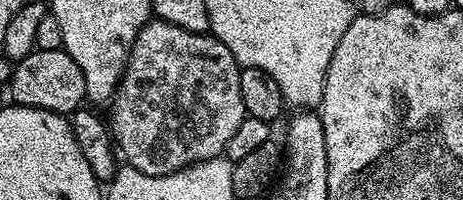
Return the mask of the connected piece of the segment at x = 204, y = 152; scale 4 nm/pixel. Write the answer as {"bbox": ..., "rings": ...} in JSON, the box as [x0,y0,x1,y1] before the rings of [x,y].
{"bbox":[108,21,247,175],"rings":[[[161,21],[147,23],[146,26],[140,29],[140,33],[132,45],[126,67],[122,71],[122,80],[119,81],[118,88],[114,90],[112,100],[114,112],[108,115],[110,133],[114,137],[114,142],[121,158],[129,166],[140,169],[140,173],[148,173],[149,175],[171,175],[177,171],[182,171],[185,167],[192,166],[193,163],[203,163],[209,159],[219,158],[225,152],[232,133],[236,133],[236,128],[240,126],[240,121],[244,121],[247,117],[244,109],[244,97],[240,97],[241,72],[242,67],[236,61],[236,57],[232,57],[228,45],[224,45],[219,39],[214,38],[213,35],[209,33],[204,35],[188,33],[188,29],[176,29],[176,25],[168,25]]]}

